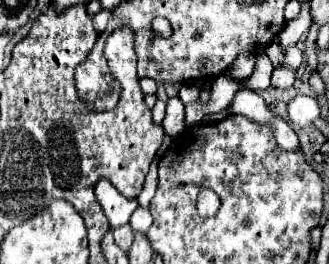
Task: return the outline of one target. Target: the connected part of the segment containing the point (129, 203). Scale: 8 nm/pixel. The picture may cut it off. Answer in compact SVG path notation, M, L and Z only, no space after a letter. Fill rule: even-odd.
M102 179L96 185L96 197L100 199L100 205L110 221L110 227L116 229L120 225L126 225L134 213L134 209L138 207L136 199L128 199L124 195L120 195L114 185L106 179Z

